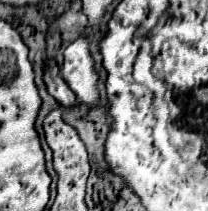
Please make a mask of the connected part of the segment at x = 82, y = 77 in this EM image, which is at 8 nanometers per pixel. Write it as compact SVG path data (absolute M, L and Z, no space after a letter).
M87 34L75 40L63 52L65 60L61 66L61 76L69 84L69 88L89 106L97 102L97 74L93 72L93 60L89 56Z

